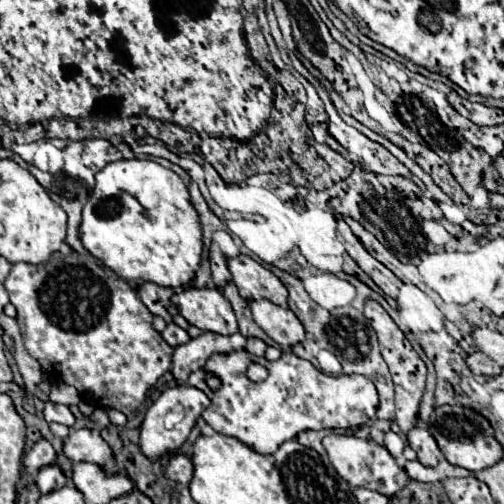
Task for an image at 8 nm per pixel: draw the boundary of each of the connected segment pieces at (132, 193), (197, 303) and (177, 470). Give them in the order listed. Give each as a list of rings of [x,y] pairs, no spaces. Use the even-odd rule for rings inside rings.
[[[151,159],[113,161],[95,175],[95,181],[97,185],[87,205],[83,207],[81,221],[81,241],[87,247],[87,251],[93,257],[101,259],[125,281],[151,281],[173,289],[193,281],[201,261],[203,241],[201,223],[197,219],[197,211],[189,203],[189,191],[185,191],[185,183],[171,169],[165,169]]]
[[[189,287],[179,295],[175,293],[171,301],[177,305],[179,313],[201,331],[213,331],[219,335],[237,333],[237,319],[231,303],[219,289]]]
[[[171,455],[169,459],[169,465],[165,469],[165,477],[171,479],[171,481],[179,481],[179,483],[189,483],[191,477],[193,477],[193,463],[187,455]]]

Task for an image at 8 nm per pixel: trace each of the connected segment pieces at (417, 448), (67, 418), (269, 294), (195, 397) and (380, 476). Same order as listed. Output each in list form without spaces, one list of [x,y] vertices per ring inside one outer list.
[[[413,427],[407,433],[407,441],[409,441],[409,447],[417,453],[417,459],[427,467],[435,467],[439,463],[439,459],[443,457],[441,449],[437,447],[437,441],[433,439],[433,435],[427,429]]]
[[[47,401],[43,407],[43,415],[47,421],[55,421],[55,423],[63,423],[67,427],[71,427],[75,423],[75,417],[71,413],[71,409],[67,405],[59,405],[59,403],[51,403]]]
[[[237,255],[227,261],[227,267],[233,275],[233,283],[239,289],[239,295],[247,301],[251,299],[269,299],[279,307],[287,307],[287,289],[279,277],[257,263],[247,255]]]
[[[177,385],[173,389],[167,389],[165,393],[161,393],[161,397],[149,407],[145,421],[141,425],[141,451],[143,455],[147,455],[149,459],[157,459],[165,453],[175,451],[177,447],[181,447],[185,443],[185,439],[189,437],[195,421],[203,413],[203,409],[209,407],[209,397],[189,385]]]
[[[331,433],[321,443],[323,443],[323,447],[329,455],[329,461],[331,461],[333,469],[353,489],[355,487],[365,487],[365,489],[377,491],[385,497],[393,497],[397,491],[401,491],[409,483],[409,477],[407,477],[405,469],[399,467],[395,457],[383,445],[377,445],[373,439],[359,439],[355,435],[335,435],[335,433]]]

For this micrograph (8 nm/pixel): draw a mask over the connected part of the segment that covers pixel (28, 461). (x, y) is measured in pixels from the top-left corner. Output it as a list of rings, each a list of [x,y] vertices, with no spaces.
[[[39,439],[25,455],[25,471],[33,473],[45,465],[51,465],[57,461],[57,453],[53,445],[47,439]]]

